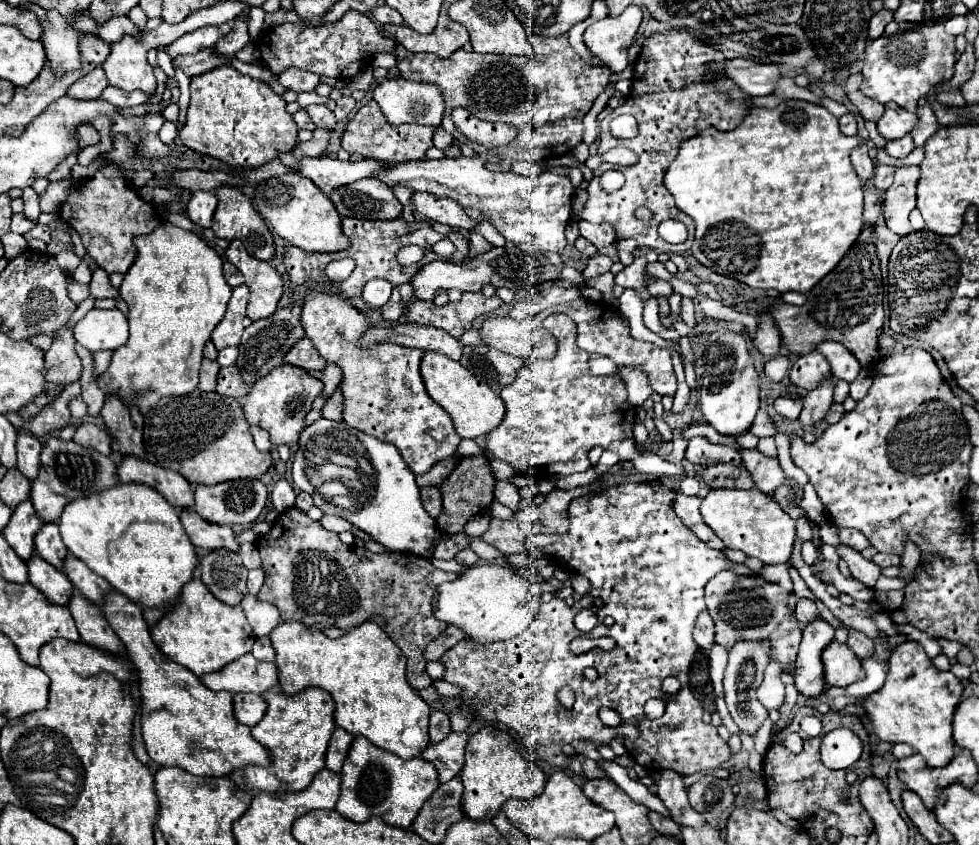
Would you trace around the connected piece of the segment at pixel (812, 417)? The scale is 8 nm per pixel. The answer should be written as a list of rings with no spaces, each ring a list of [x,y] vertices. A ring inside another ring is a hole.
[[[828,375],[826,379],[822,379],[816,389],[808,391],[808,395],[804,397],[804,407],[800,413],[800,423],[802,425],[814,425],[816,421],[824,419],[828,407],[832,405],[832,391],[834,391],[836,379],[832,375]]]

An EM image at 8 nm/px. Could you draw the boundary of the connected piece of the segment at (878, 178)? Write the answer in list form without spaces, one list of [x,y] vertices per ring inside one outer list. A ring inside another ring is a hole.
[[[876,167],[876,175],[874,175],[874,185],[880,189],[880,191],[886,191],[890,185],[892,185],[892,169],[888,167]]]

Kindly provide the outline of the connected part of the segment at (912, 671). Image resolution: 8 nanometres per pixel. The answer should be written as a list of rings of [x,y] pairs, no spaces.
[[[904,641],[892,649],[892,655],[888,659],[888,675],[886,683],[880,691],[864,697],[860,705],[864,707],[864,713],[872,725],[874,735],[880,741],[888,743],[906,743],[916,753],[920,753],[930,767],[942,767],[946,761],[954,757],[954,739],[952,739],[952,713],[956,705],[962,701],[962,683],[958,677],[954,677],[950,671],[938,671],[928,655],[924,653],[922,645],[918,641]]]

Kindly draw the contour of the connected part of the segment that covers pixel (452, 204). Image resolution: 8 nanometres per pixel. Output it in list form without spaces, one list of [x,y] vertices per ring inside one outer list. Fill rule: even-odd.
[[[414,193],[410,205],[414,207],[416,217],[426,217],[436,223],[444,223],[448,227],[458,227],[468,231],[476,225],[454,199],[442,199],[428,193]]]

